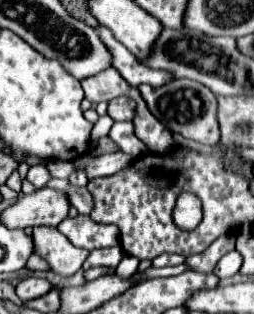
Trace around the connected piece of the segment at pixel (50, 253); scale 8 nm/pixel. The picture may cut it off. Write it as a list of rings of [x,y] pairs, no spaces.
[[[51,226],[33,228],[33,238],[35,238],[35,254],[47,260],[51,270],[61,276],[75,274],[89,256],[87,250],[73,246],[57,228]]]

